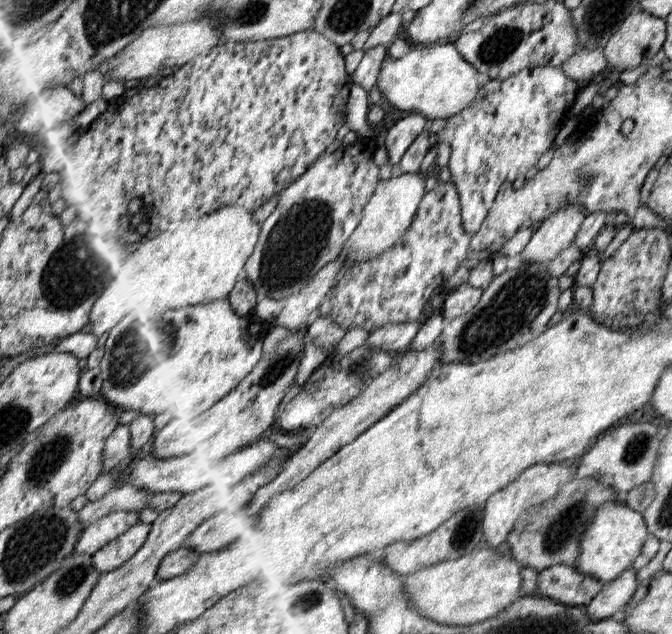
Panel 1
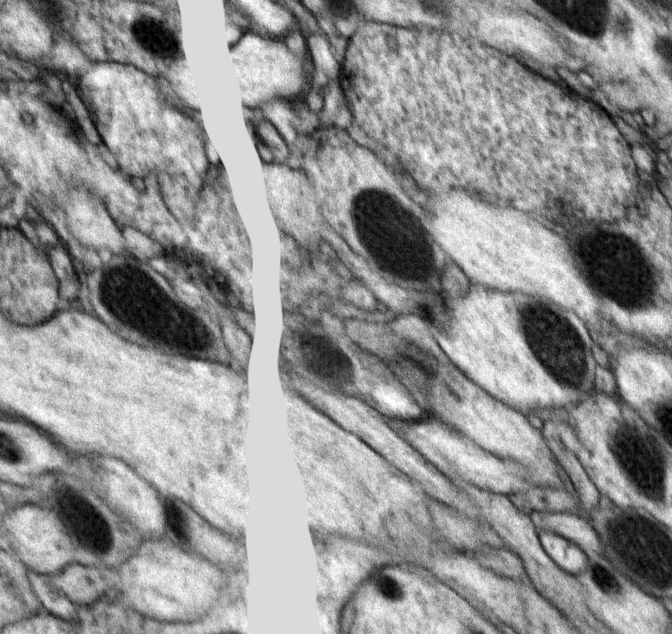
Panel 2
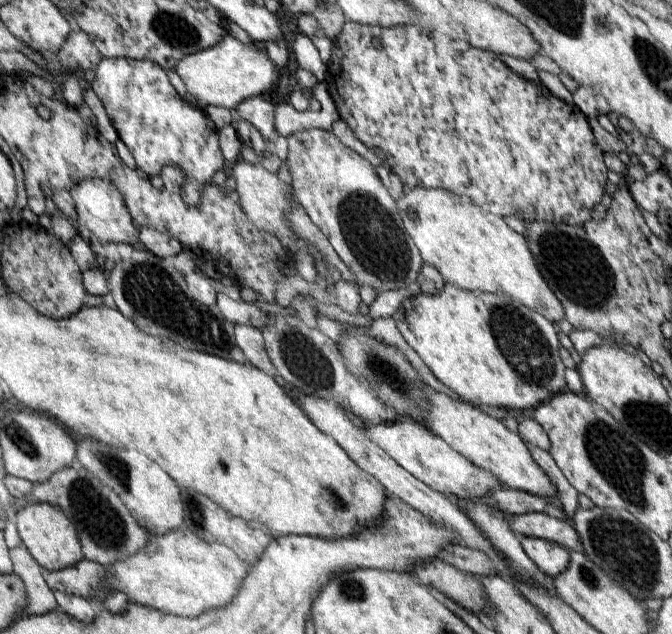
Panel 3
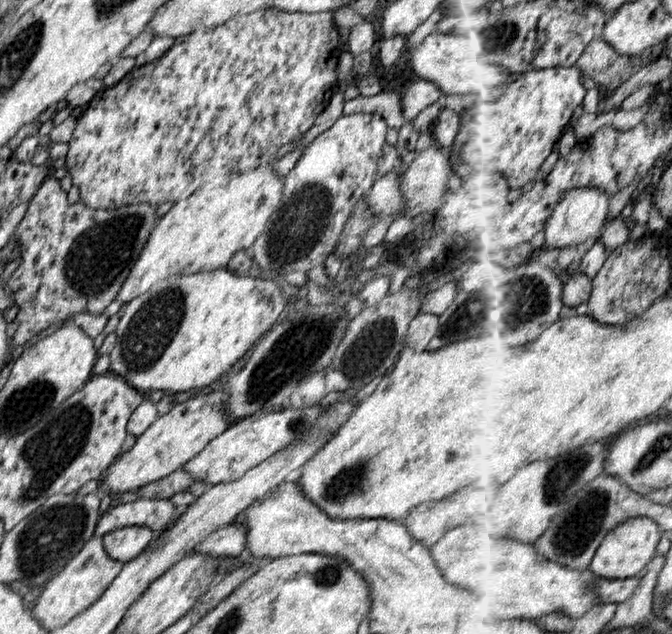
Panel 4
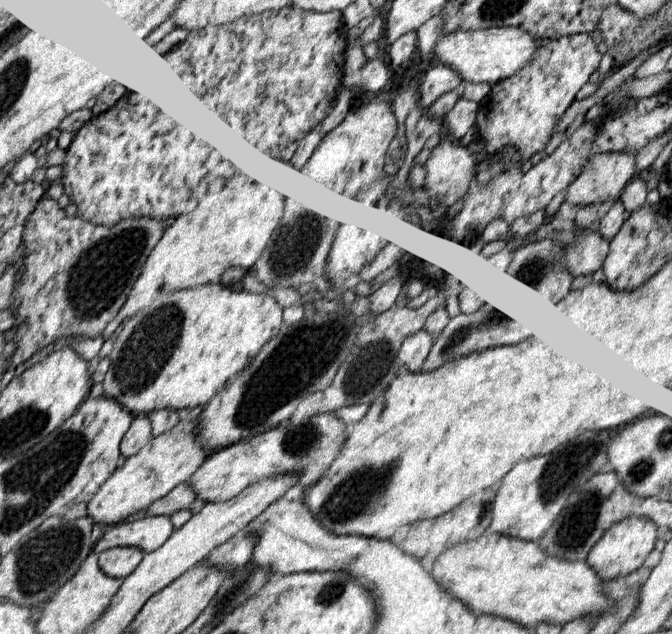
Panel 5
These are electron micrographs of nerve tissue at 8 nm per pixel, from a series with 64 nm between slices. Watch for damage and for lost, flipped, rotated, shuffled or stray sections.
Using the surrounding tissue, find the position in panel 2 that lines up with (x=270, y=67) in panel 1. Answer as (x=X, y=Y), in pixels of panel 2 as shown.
(x=416, y=59)

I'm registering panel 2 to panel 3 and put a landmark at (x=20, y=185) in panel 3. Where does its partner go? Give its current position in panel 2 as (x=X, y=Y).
(x=0, y=188)

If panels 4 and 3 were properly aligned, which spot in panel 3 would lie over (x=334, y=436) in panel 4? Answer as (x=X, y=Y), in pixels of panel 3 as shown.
(x=337, y=447)

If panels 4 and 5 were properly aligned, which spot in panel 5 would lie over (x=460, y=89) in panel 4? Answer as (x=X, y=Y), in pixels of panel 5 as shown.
(x=472, y=80)

